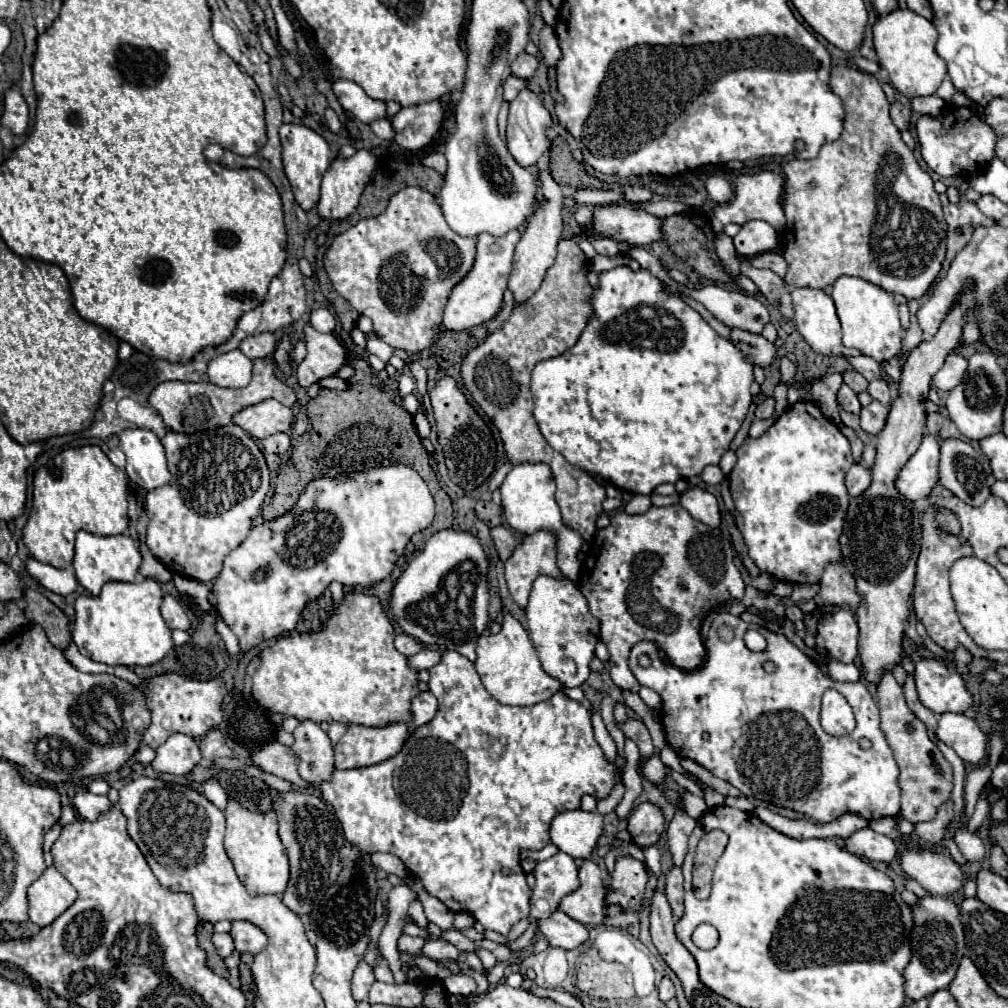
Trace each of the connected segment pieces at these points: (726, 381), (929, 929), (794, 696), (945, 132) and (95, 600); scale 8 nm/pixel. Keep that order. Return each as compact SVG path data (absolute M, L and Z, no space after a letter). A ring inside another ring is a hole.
M616 267L600 275L600 287L594 289L594 317L588 321L586 329L578 337L576 345L564 351L558 357L540 361L532 371L532 393L534 393L534 417L538 421L538 427L544 435L544 439L564 455L566 461L572 465L592 473L600 475L602 479L610 481L612 485L626 489L630 493L644 493L650 495L654 487L662 483L676 483L678 479L688 479L692 475L700 475L704 467L718 465L720 457L730 449L730 443L740 429L748 407L752 403L750 385L754 381L752 377L752 365L742 357L742 353L728 341L722 339L702 317L698 311L694 311L690 305L686 305L680 297L670 295L662 289L660 279L652 277L646 269L630 271L628 267Z
M926 895L918 899L918 907L912 907L914 929L912 929L912 959L904 969L906 995L912 1001L932 995L938 989L946 989L956 975L958 963L964 957L964 931L960 923L960 909L952 897Z
M722 611L722 613L716 615L716 619L714 619L714 623L712 623L712 627L710 627L708 639L706 639L706 661L704 661L696 671L684 671L684 669L672 667L670 663L666 663L666 661L660 657L658 647L656 647L654 643L646 643L646 641L638 643L638 645L630 651L630 669L632 669L632 673L636 675L636 679L640 681L640 685L646 685L646 687L654 689L654 691L660 695L660 699L662 699L662 725L664 725L664 731L666 731L668 745L670 745L680 757L688 757L688 759L696 761L696 763L702 765L706 771L710 771L710 773L714 773L716 777L720 777L720 779L728 781L730 785L734 785L742 795L752 797L752 799L756 799L756 801L764 801L764 803L776 805L776 807L792 809L792 811L796 811L796 813L802 813L802 815L814 819L816 823L830 823L830 821L838 819L838 817L844 815L844 813L856 813L856 815L860 815L860 817L864 817L864 819L868 819L868 821L882 819L882 817L894 817L894 815L900 813L900 785L898 785L898 775L900 775L900 771L898 771L898 765L896 765L896 761L894 761L892 749L888 747L886 737L884 737L882 729L880 729L878 707L876 707L876 703L874 703L870 691L868 691L866 685L860 683L860 681L856 681L856 683L838 683L838 681L832 681L832 679L824 677L822 671L820 671L820 667L818 667L806 653L802 653L794 643L790 643L782 633L772 633L772 631L768 631L768 629L764 629L764 627L744 623L740 617L734 617L734 615L726 613L726 611ZM720 625L730 625L730 629L732 629L732 633L734 633L732 641L722 641L722 639L718 637L718 627L720 627ZM748 629L758 629L758 631L766 637L768 647L766 647L762 653L752 653L752 651L746 649L746 645L744 645L740 633L746 633ZM640 655L648 655L650 661L652 661L652 665L650 665L650 667L642 667L642 665L638 663ZM766 661L774 663L774 671L772 671L772 673L764 671L764 663L766 663ZM826 689L836 689L836 691L840 691L840 693L848 699L850 707L854 709L854 715L856 715L856 729L854 729L852 733L842 735L842 737L832 737L832 735L828 735L828 733L820 727L820 699L822 699L822 693L824 693ZM860 737L866 737L868 741L872 741L872 747L870 747L870 749L860 749L860 745L858 745L858 739L860 739Z
M952 105L948 113L942 115L920 115L920 119L914 123L914 131L922 159L940 177L954 177L960 173L982 173L996 155L996 131L992 131L992 127L988 127L988 123L976 117L968 107Z
M154 579L134 583L108 581L102 587L100 597L86 593L78 595L72 623L72 639L78 651L92 661L106 665L154 665L174 647L172 633L160 615L162 597L162 589Z

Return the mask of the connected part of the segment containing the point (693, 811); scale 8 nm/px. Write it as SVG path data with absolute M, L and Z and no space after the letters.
M686 791L686 795L684 795L684 805L686 805L686 813L688 813L692 819L700 819L700 815L704 815L704 811L708 809L702 797L696 797L696 795L688 793L688 791Z

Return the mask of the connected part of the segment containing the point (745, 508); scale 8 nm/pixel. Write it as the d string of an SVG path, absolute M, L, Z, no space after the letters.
M798 401L788 407L764 435L756 439L746 437L736 449L736 457L738 461L730 473L730 493L736 503L736 525L746 541L748 555L760 571L780 581L818 583L824 565L840 559L838 537L850 499L844 487L844 473L854 463L848 439L812 401Z

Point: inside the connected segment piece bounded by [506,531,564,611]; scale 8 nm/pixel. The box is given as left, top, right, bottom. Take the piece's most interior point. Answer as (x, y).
(536, 554)

